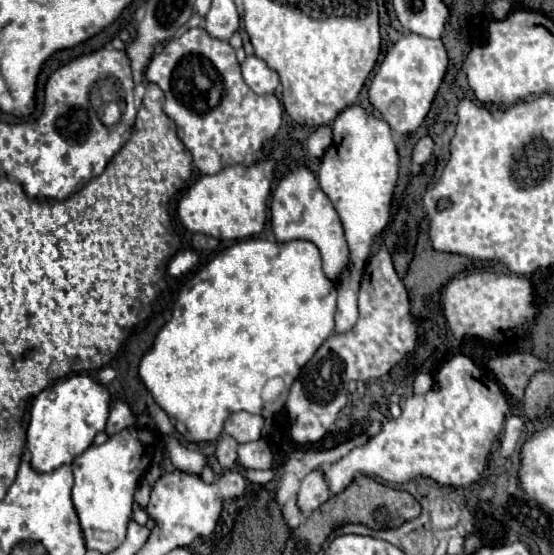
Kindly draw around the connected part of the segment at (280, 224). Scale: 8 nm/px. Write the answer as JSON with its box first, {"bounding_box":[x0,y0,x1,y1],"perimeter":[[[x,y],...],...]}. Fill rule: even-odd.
{"bounding_box":[270,166,348,282],"perimeter":[[[300,166],[296,172],[286,174],[276,190],[272,192],[272,204],[270,204],[270,224],[272,232],[276,236],[276,242],[290,242],[290,240],[308,240],[316,244],[316,248],[322,254],[324,274],[334,282],[340,278],[340,274],[348,266],[348,244],[344,238],[344,228],[340,222],[338,212],[334,210],[330,198],[322,192],[318,186],[316,176],[306,168]]]}

